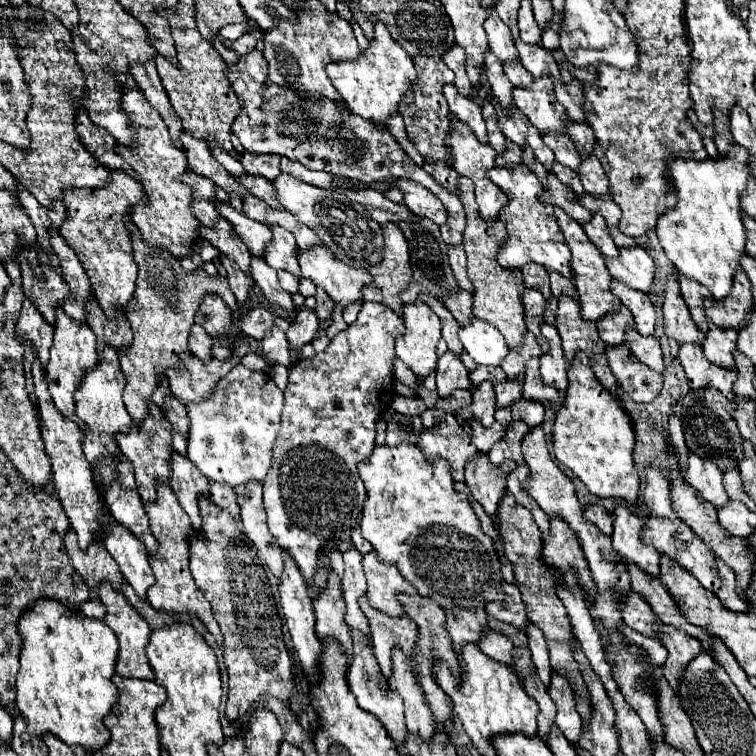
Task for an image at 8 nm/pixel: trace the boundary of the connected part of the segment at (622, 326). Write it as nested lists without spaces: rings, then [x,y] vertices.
[[[625,306],[617,314],[609,314],[609,318],[597,322],[599,338],[607,346],[621,346],[621,344],[625,344],[625,330],[627,328],[635,328],[635,320],[633,320],[631,312]]]

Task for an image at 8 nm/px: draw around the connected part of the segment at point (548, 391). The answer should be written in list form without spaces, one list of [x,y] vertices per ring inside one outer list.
[[[531,358],[525,366],[525,382],[523,382],[523,398],[535,402],[553,402],[559,400],[559,392],[551,386],[545,386],[539,376],[539,358]]]

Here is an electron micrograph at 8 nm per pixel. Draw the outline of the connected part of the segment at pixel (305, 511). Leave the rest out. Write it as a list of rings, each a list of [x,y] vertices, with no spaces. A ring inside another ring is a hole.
[[[365,302],[355,324],[339,332],[325,352],[299,360],[289,370],[281,428],[273,448],[273,464],[263,482],[263,494],[269,530],[275,536],[279,548],[295,560],[307,584],[313,582],[323,550],[335,538],[347,536],[361,522],[367,490],[359,478],[357,468],[359,462],[365,462],[371,456],[375,448],[377,418],[389,408],[395,396],[395,338],[403,332],[403,320],[393,314],[393,310],[379,302]]]

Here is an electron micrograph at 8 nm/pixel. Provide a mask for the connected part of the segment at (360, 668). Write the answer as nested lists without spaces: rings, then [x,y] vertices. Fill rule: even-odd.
[[[351,632],[351,636],[353,636],[353,658],[355,658],[355,660],[353,660],[353,666],[351,666],[351,670],[349,670],[349,688],[351,688],[351,692],[355,694],[357,704],[359,704],[365,712],[377,716],[377,718],[383,722],[383,726],[389,730],[391,738],[393,738],[397,744],[405,744],[407,728],[405,728],[405,718],[403,718],[403,700],[401,700],[395,692],[385,690],[385,688],[387,688],[387,680],[385,680],[385,676],[381,674],[373,652],[367,648],[365,638],[363,638],[359,632]]]

